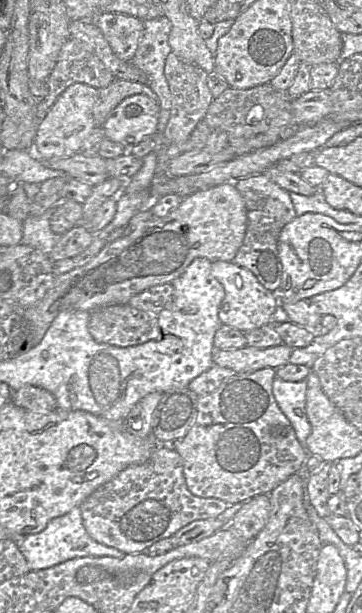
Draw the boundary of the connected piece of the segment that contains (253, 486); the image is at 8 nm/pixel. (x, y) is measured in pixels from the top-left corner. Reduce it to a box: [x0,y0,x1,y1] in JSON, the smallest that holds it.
[170,367,309,505]

